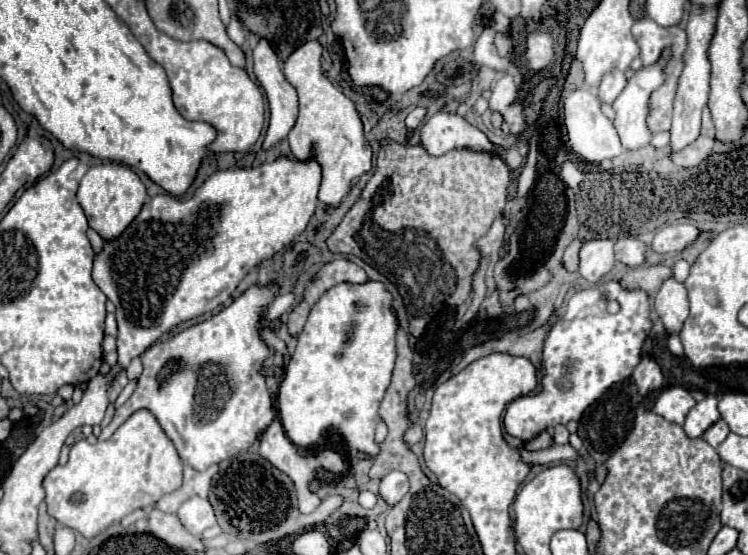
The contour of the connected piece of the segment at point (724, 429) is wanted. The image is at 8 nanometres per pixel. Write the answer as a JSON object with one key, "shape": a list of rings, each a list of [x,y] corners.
{"shape":[[[718,420],[718,422],[714,422],[704,434],[702,434],[702,438],[710,444],[710,446],[718,446],[726,436],[728,436],[728,432],[730,432],[730,428],[726,426],[726,422],[724,420]]]}

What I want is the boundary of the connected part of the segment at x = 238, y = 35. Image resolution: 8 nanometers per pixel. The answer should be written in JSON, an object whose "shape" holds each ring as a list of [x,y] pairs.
{"shape":[[[232,16],[232,22],[230,22],[230,26],[228,26],[228,36],[230,36],[230,40],[232,40],[236,46],[242,46],[242,44],[244,44],[246,34],[244,34],[242,26],[238,26],[238,18],[234,18],[234,16]]]}

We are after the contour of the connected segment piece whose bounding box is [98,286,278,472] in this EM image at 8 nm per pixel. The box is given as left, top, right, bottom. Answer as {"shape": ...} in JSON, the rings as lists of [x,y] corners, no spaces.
{"shape":[[[252,286],[216,316],[178,332],[168,342],[158,342],[150,346],[140,356],[144,364],[144,372],[138,380],[134,394],[124,406],[116,408],[112,422],[106,428],[102,428],[102,434],[98,436],[98,440],[108,440],[114,434],[114,430],[126,418],[130,418],[130,414],[144,408],[156,416],[166,436],[174,442],[182,462],[192,466],[198,472],[206,470],[212,464],[220,464],[222,460],[238,452],[248,450],[274,420],[274,404],[266,390],[266,379],[258,372],[270,352],[268,352],[268,346],[258,336],[258,330],[260,330],[262,312],[268,304],[272,304],[276,290],[278,290],[276,286]]]}

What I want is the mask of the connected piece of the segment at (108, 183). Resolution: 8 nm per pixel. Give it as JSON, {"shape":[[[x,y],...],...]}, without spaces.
{"shape":[[[106,162],[88,168],[88,172],[80,180],[76,200],[82,206],[90,226],[102,238],[114,238],[114,234],[122,234],[122,230],[138,216],[142,202],[146,202],[146,188],[140,182],[138,174],[128,166]]]}

